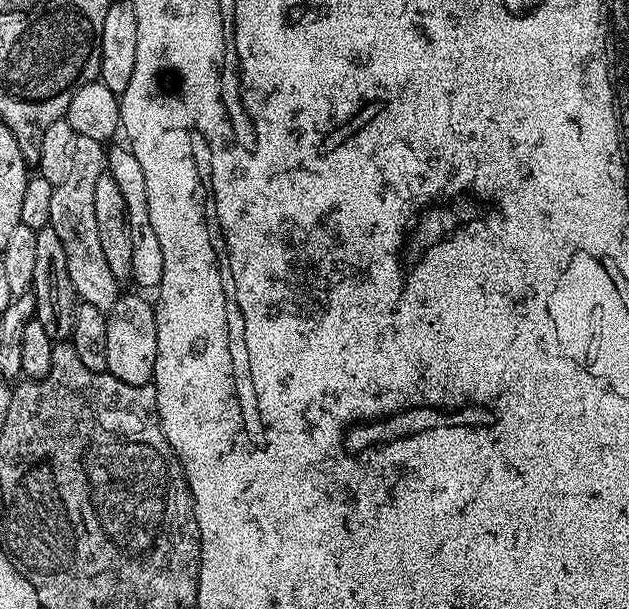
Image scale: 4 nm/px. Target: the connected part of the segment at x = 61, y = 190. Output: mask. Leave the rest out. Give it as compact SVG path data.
M74 138L74 150L70 150L70 170L61 184L55 185L50 198L50 227L66 250L66 270L70 270L70 282L77 297L90 306L98 306L107 314L122 295L122 284L114 278L106 262L100 239L98 221L94 219L94 186L106 172L106 148L94 138Z

